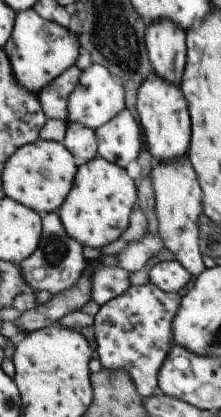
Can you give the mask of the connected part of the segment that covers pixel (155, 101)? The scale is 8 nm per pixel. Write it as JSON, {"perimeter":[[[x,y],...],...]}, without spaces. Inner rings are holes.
{"perimeter":[[[156,73],[146,78],[137,93],[137,110],[141,131],[154,163],[186,156],[191,142],[191,117],[186,98],[178,84],[170,83]]]}

